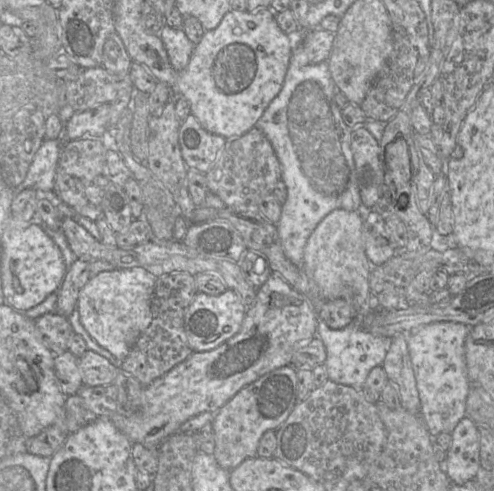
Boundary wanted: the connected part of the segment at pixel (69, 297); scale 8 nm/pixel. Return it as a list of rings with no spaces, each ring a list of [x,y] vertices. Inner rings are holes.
[[[75,259],[67,268],[64,279],[57,291],[55,312],[68,319],[77,308],[80,291],[91,278],[89,262]]]

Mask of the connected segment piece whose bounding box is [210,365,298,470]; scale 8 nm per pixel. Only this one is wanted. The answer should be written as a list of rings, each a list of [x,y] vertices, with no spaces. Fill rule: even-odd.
[[[292,365],[277,368],[238,391],[214,414],[210,425],[215,440],[212,455],[219,466],[226,470],[233,470],[245,459],[255,457],[262,435],[268,430],[278,429],[288,418],[297,402],[297,369]]]

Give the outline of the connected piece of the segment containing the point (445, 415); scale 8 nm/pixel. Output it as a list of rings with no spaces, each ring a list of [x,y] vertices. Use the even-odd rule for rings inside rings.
[[[435,322],[407,334],[407,344],[421,402],[421,417],[432,437],[452,433],[466,416],[470,382],[465,341],[471,328],[458,322]]]

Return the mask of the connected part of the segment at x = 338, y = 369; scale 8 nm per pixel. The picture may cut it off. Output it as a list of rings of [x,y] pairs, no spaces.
[[[318,319],[316,335],[326,348],[324,365],[328,379],[354,389],[363,389],[370,371],[376,366],[382,366],[392,340],[370,333],[361,327],[358,319],[340,330],[331,329],[324,321]]]

